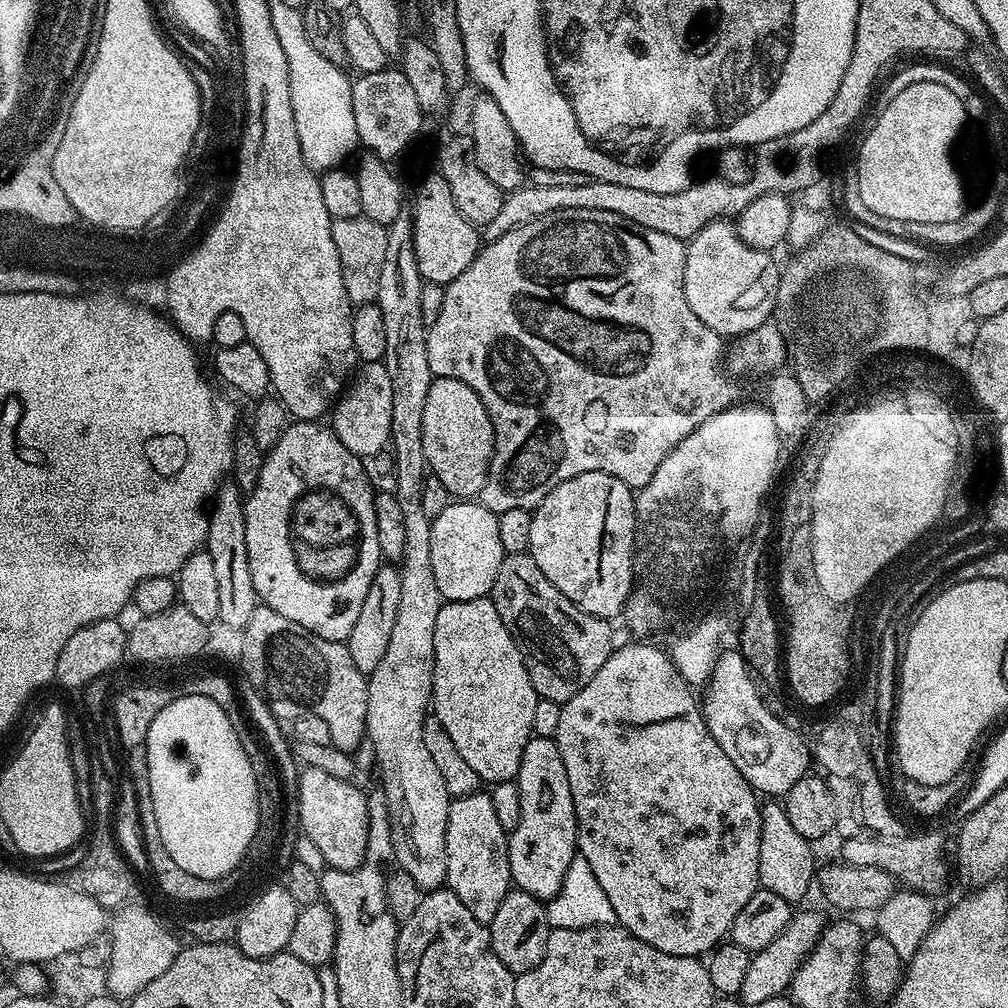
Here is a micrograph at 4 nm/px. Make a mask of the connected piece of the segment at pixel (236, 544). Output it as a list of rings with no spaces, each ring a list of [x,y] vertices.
[[[235,482],[221,483],[210,501],[208,512],[208,539],[206,551],[214,561],[214,571],[218,582],[219,623],[226,627],[243,630],[254,614],[256,591],[254,578],[250,578],[250,558],[246,554],[246,518],[244,517],[245,493]]]

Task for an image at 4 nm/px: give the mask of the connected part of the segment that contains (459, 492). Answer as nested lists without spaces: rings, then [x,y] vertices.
[[[435,377],[430,394],[426,394],[426,406],[422,413],[422,450],[426,454],[428,472],[436,476],[442,486],[446,486],[449,497],[479,497],[488,477],[495,441],[494,426],[490,422],[490,414],[486,414],[486,406],[482,406],[482,398],[478,398],[478,394],[474,394],[466,382],[458,382],[458,378]]]

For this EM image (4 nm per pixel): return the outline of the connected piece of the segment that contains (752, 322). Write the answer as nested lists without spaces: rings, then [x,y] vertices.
[[[731,219],[710,222],[686,244],[684,293],[690,310],[710,330],[725,338],[742,337],[769,323],[773,319],[782,269],[772,258],[772,252],[746,246]]]

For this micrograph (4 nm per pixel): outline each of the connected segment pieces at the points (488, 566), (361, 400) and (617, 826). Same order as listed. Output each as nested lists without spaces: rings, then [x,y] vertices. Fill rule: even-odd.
[[[449,502],[442,514],[432,517],[430,562],[445,601],[485,598],[491,593],[498,566],[506,553],[498,538],[498,515],[479,502]]]
[[[369,360],[361,363],[353,371],[345,389],[340,393],[334,407],[331,409],[330,427],[336,437],[355,456],[369,458],[389,447],[390,409],[394,407],[394,386],[390,386],[390,370],[379,360]]]
[[[624,644],[617,647],[602,662],[602,670],[574,694],[574,698],[564,701],[560,705],[562,718],[558,722],[558,734],[555,742],[558,754],[562,754],[562,762],[566,766],[566,778],[570,778],[570,794],[574,798],[576,811],[576,846],[578,855],[590,862],[590,870],[594,870],[594,878],[602,886],[606,898],[610,898],[610,906],[614,906],[616,924],[626,929],[634,938],[642,938],[654,950],[662,950],[662,954],[675,956],[703,957],[711,953],[731,933],[734,918],[738,918],[742,906],[750,902],[756,889],[760,887],[758,862],[760,861],[760,847],[762,846],[762,818],[761,801],[756,789],[750,787],[746,778],[726,758],[726,750],[714,742],[710,730],[704,721],[701,705],[692,697],[693,689],[678,674],[672,664],[671,657],[655,648],[652,644]]]

